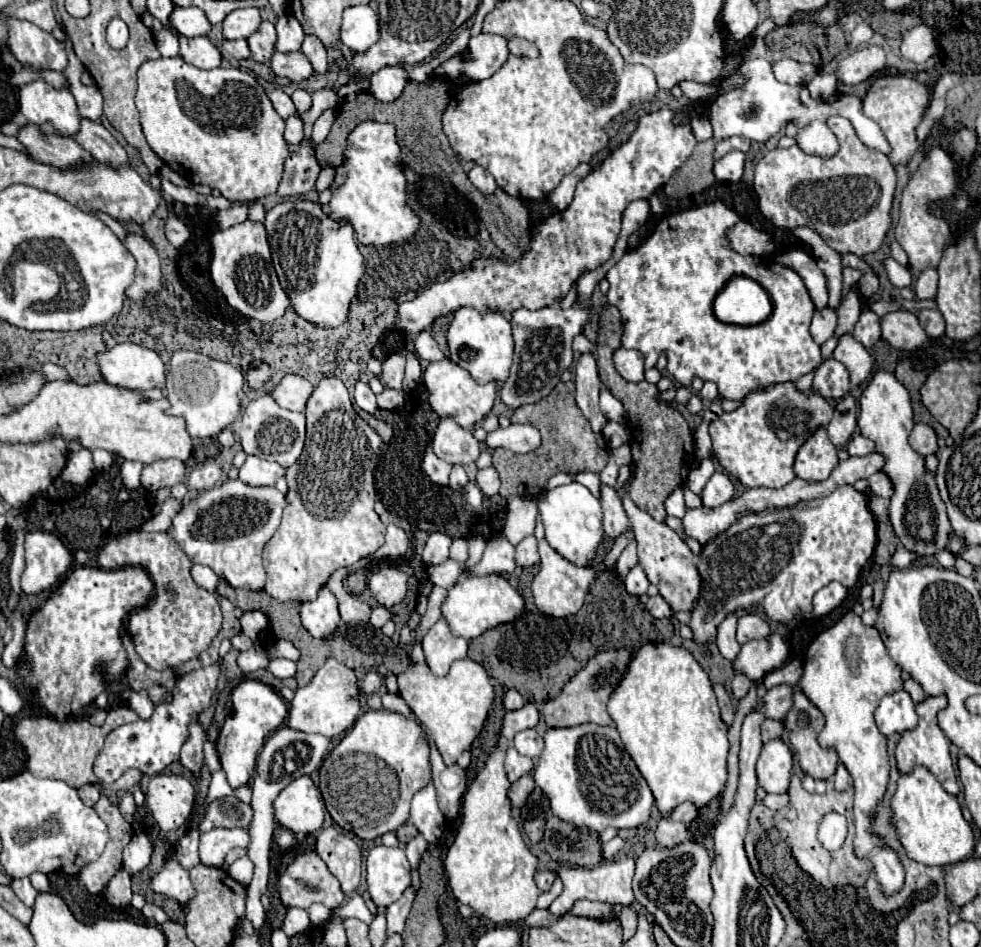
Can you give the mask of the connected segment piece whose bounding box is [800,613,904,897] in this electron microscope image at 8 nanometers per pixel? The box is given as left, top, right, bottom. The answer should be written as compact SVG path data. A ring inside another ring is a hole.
M846 613L836 625L820 633L818 639L808 647L800 687L826 717L826 727L818 735L818 743L838 753L840 763L848 769L854 783L854 855L858 859L870 861L870 867L880 885L880 893L890 897L904 887L904 865L900 863L898 853L888 847L880 835L870 831L870 823L874 821L870 811L882 801L890 777L888 739L878 731L874 711L884 695L902 689L900 671L894 667L894 661L890 659L878 631L866 627L858 615Z

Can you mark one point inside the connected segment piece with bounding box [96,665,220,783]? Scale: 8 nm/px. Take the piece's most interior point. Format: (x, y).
(149, 746)

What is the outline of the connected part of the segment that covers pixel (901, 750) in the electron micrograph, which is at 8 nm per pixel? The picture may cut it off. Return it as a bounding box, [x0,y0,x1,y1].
[896,697,958,795]

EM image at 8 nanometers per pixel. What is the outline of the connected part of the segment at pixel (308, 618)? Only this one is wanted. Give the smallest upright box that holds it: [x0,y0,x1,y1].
[300,587,340,639]

